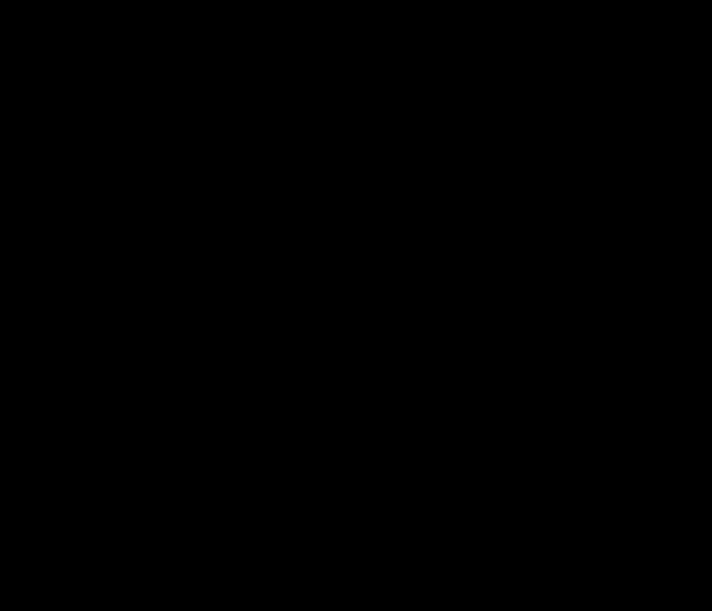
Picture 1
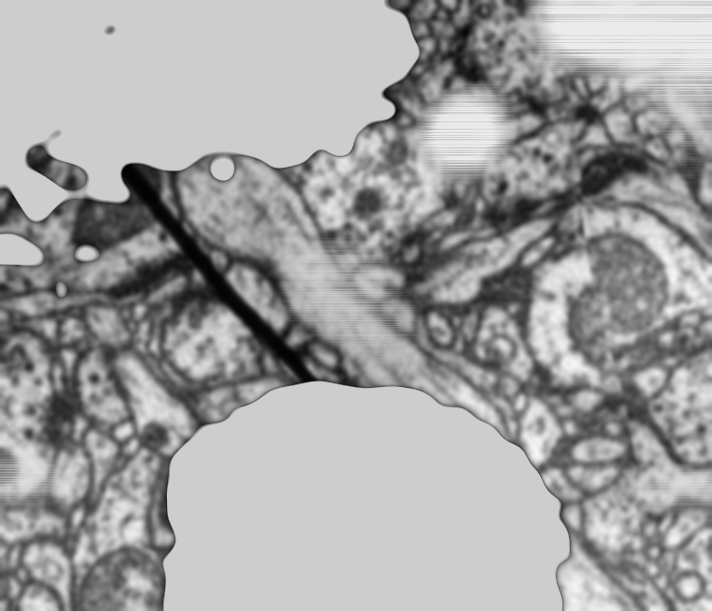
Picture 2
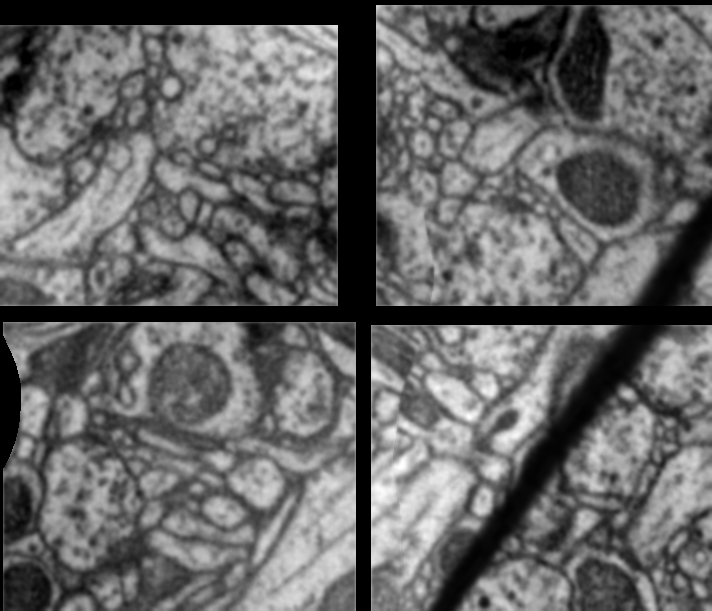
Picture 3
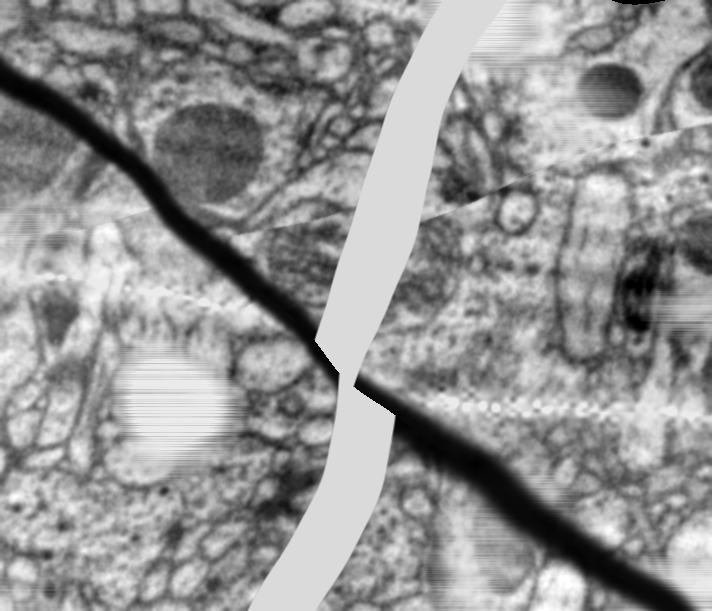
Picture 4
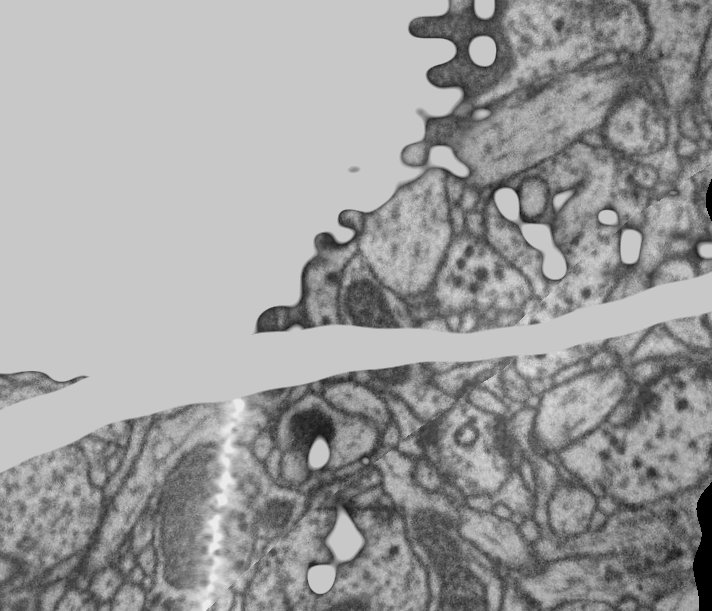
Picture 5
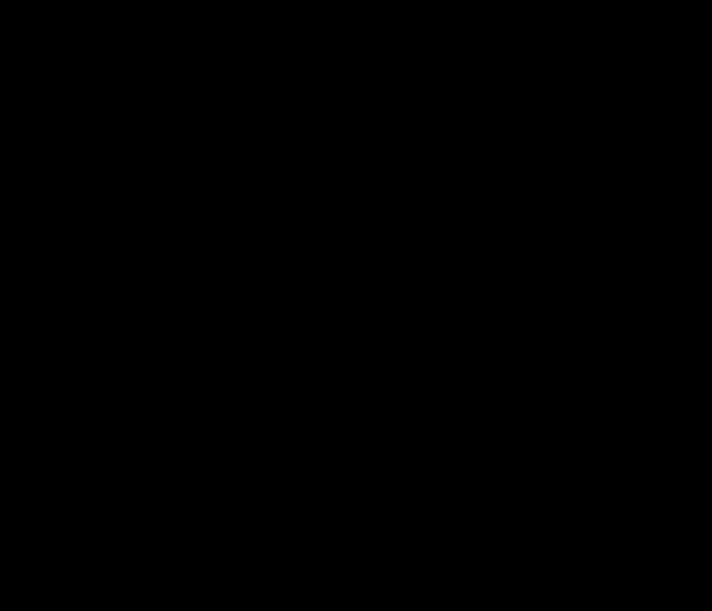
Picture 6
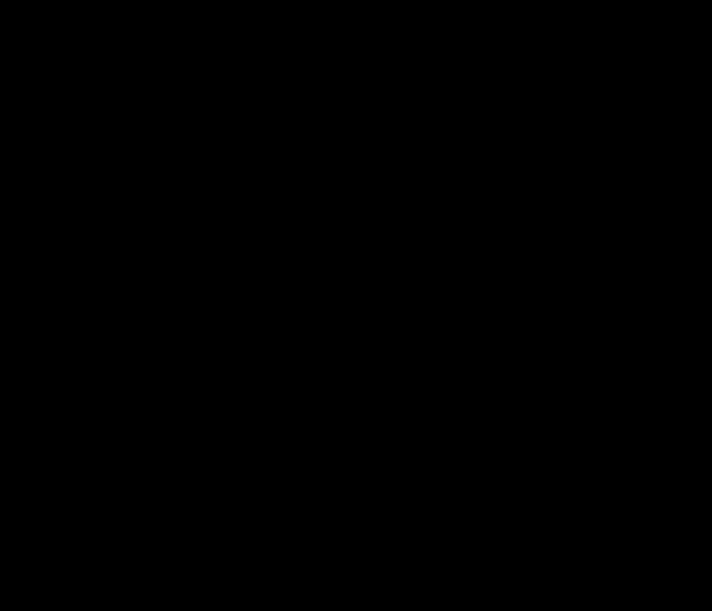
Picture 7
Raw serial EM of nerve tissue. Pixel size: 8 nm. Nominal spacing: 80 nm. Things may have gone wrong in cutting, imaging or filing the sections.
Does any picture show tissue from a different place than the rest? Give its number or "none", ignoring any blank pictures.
4

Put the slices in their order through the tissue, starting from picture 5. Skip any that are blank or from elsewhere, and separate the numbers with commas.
5, 3, 2

